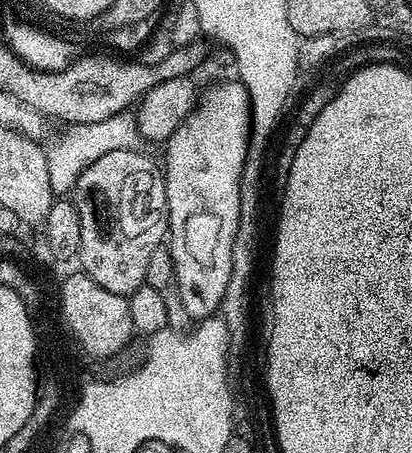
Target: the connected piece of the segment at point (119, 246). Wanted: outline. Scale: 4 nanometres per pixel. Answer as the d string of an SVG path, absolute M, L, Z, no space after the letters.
M139 149L106 152L99 160L94 160L82 176L78 176L76 185L70 194L78 208L78 220L82 220L82 244L78 255L79 269L90 276L96 284L102 284L108 292L130 295L144 285L146 267L154 248L165 241L168 232L168 197L164 187L164 175L161 167L156 166L140 154Z

